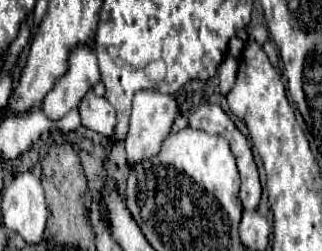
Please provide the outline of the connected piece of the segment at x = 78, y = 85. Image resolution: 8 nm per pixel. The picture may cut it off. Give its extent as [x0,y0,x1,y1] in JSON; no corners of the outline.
[42,47,100,121]

